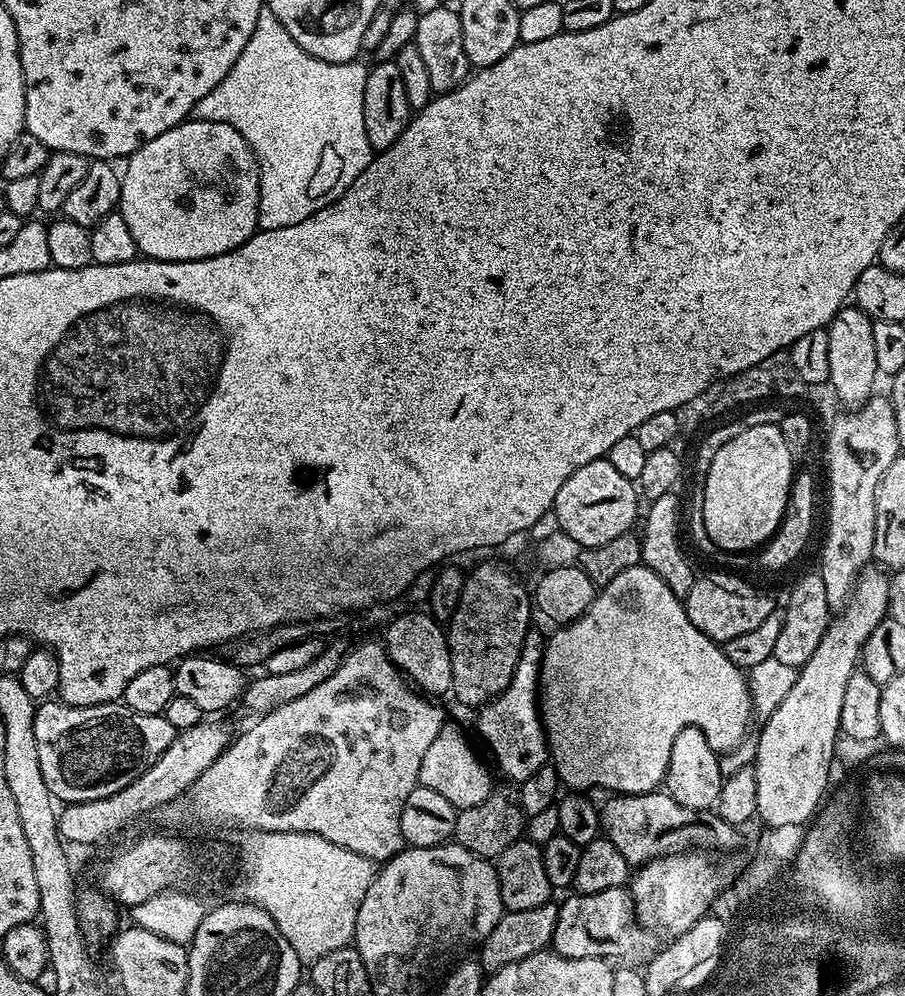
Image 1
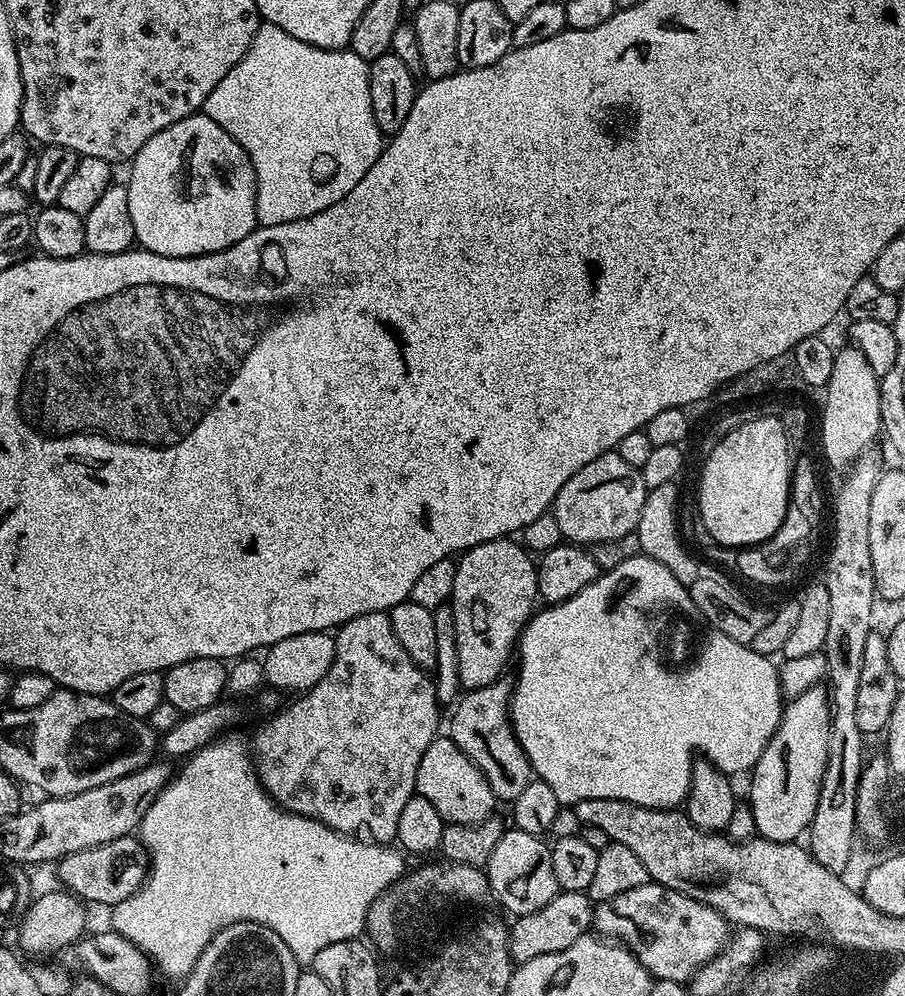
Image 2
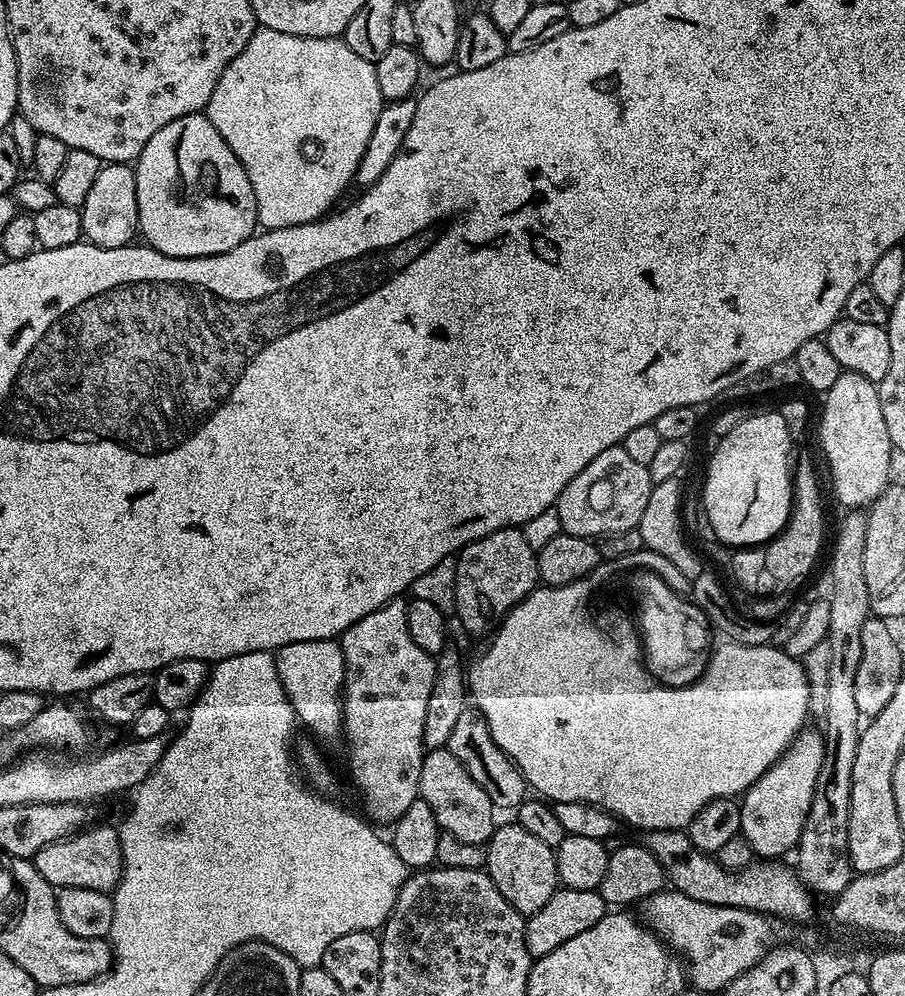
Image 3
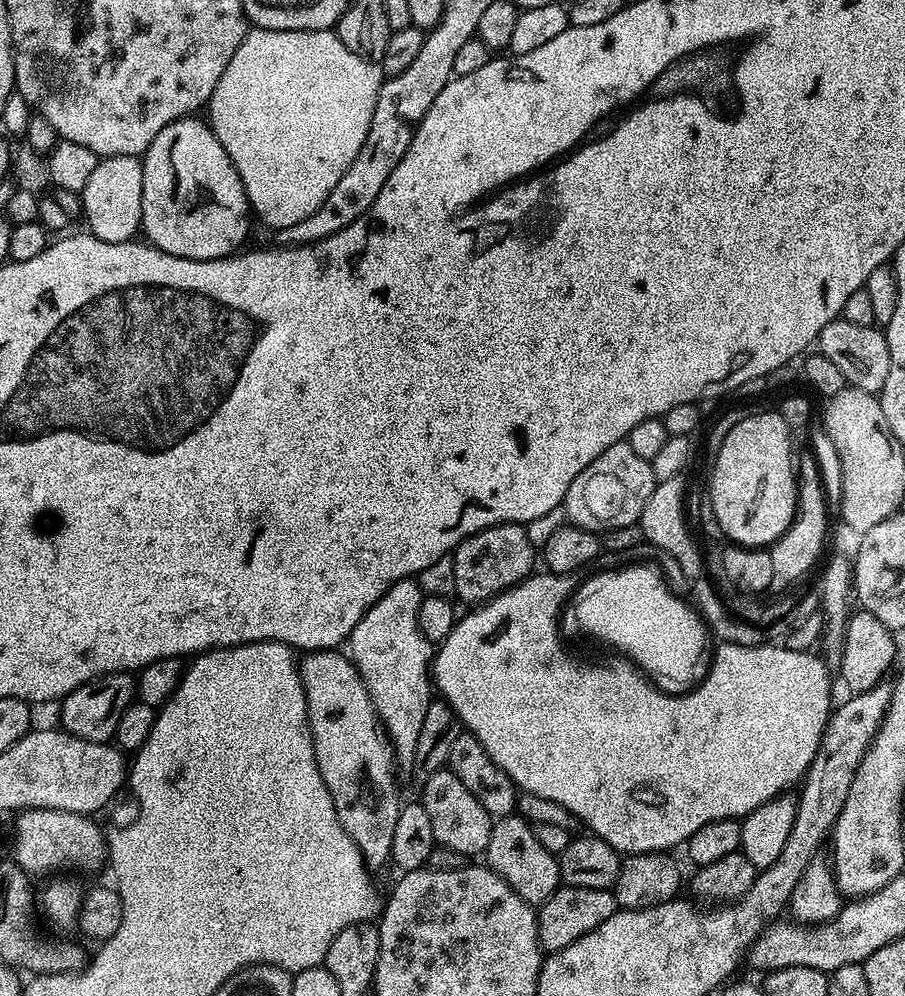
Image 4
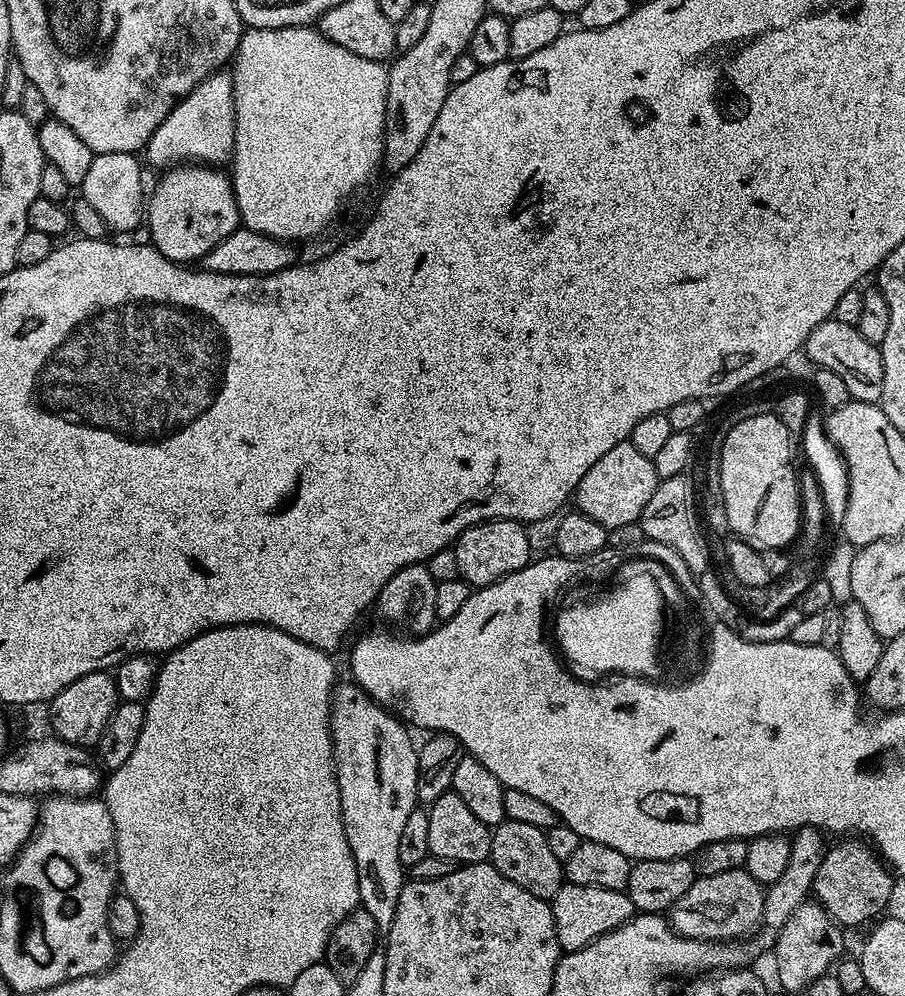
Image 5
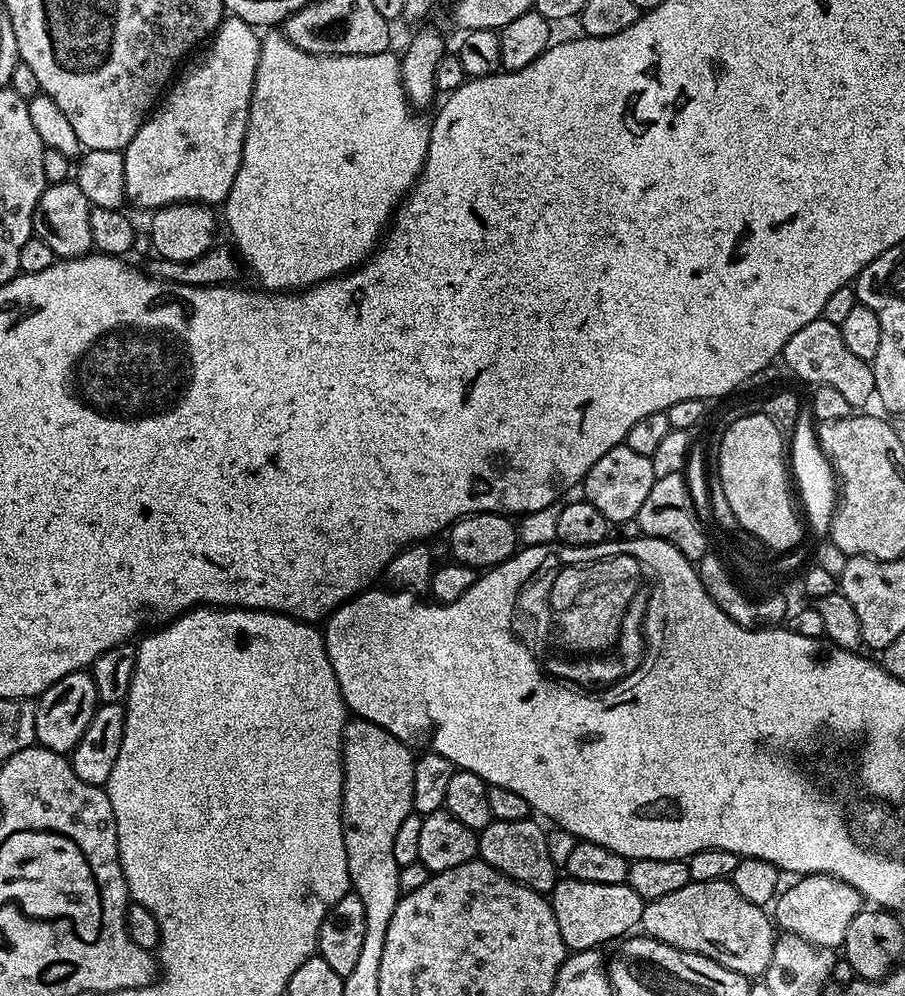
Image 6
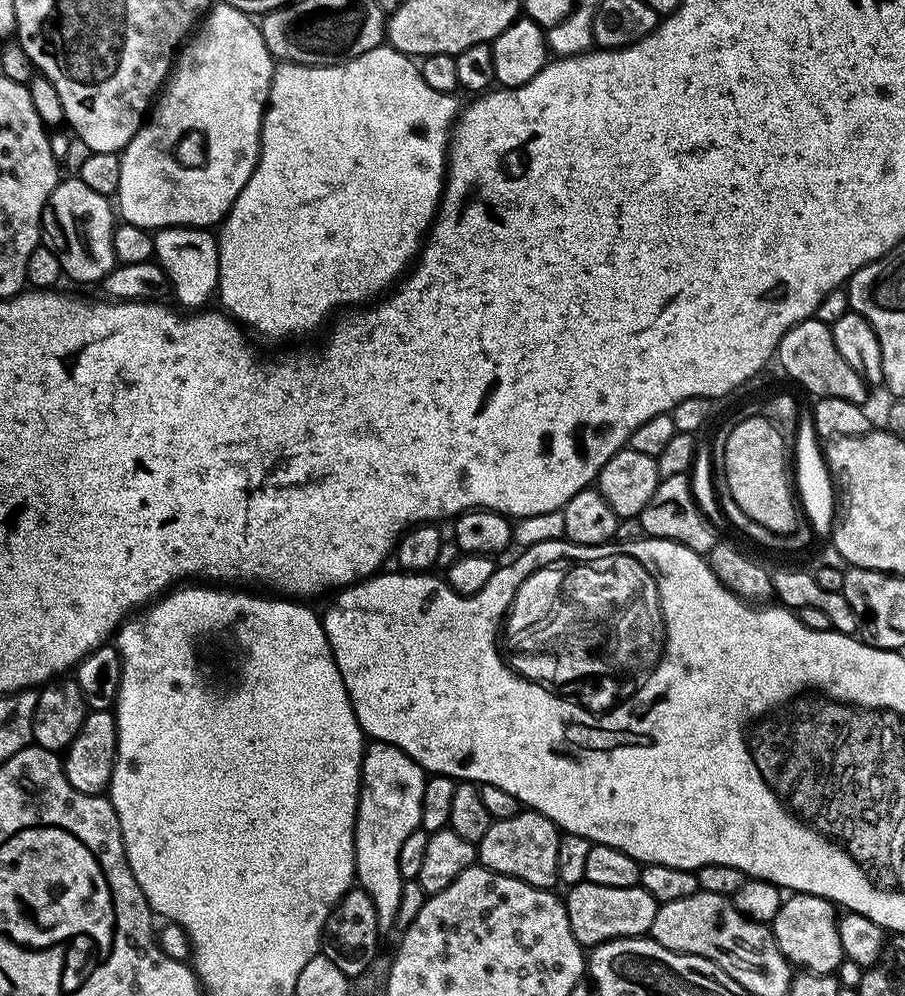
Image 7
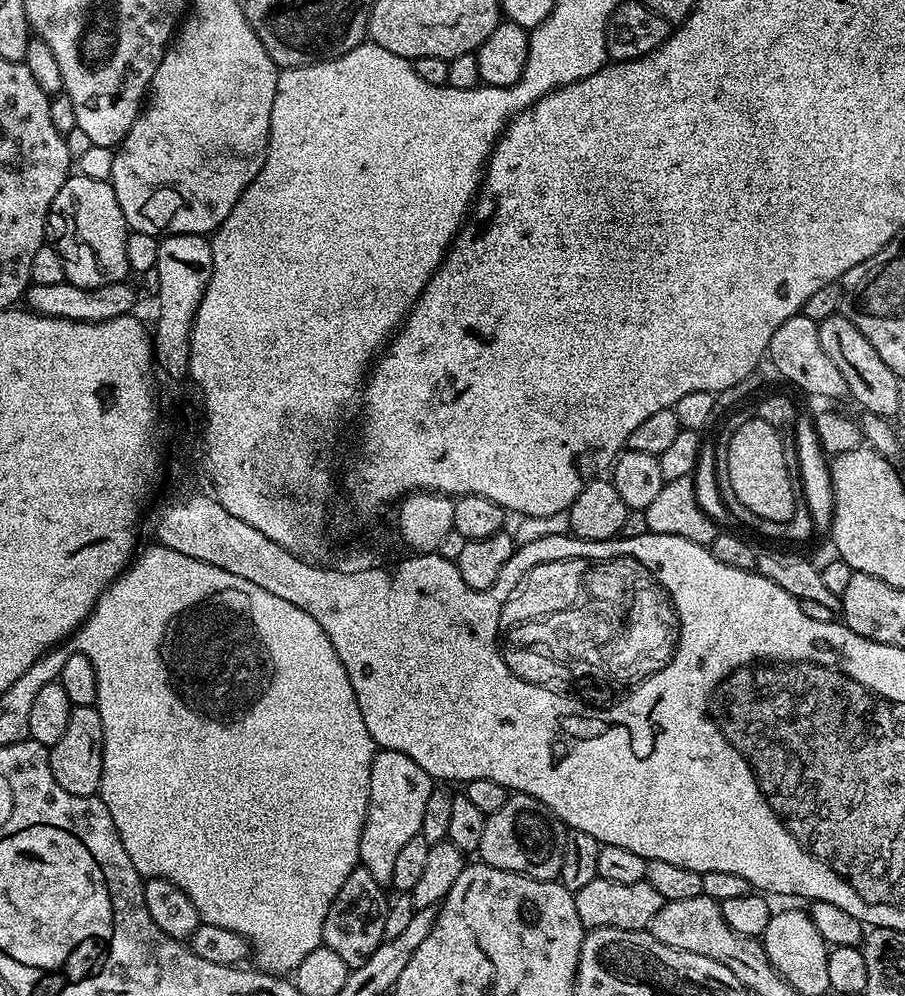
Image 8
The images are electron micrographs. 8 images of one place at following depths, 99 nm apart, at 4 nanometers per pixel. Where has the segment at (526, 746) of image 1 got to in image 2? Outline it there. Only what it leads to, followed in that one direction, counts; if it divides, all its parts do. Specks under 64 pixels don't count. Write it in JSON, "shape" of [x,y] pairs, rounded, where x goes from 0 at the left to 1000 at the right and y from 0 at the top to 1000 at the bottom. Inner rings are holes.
{"shape":[[[558,677],[551,683],[541,685],[541,689],[516,692],[498,712],[499,724],[495,731],[493,727],[494,738],[499,740],[506,753],[510,753],[510,757],[515,757],[515,761],[533,773],[537,785],[541,785],[541,793],[546,793],[552,805],[570,803],[590,781],[586,765],[566,732],[564,704],[567,690],[567,680]]]}

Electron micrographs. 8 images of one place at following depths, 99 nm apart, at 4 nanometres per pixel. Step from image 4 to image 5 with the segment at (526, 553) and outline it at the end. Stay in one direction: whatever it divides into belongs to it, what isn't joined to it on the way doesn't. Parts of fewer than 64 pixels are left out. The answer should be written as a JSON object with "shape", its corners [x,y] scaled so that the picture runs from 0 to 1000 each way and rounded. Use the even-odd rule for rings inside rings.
{"shape":[[[535,522],[531,526],[519,528],[502,543],[504,550],[504,570],[507,581],[520,586],[523,591],[536,590],[539,586],[550,584],[557,578],[577,572],[589,561],[590,555],[583,543],[582,529],[572,522]]]}

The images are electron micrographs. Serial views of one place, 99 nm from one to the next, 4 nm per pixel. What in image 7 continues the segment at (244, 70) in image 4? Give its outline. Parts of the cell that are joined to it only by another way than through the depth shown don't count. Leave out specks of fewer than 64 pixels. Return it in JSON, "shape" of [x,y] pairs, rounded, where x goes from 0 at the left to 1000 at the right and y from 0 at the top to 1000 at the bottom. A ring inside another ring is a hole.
{"shape":[[[432,46],[414,48],[390,60],[378,60],[375,64],[310,63],[302,71],[296,106],[292,109],[287,161],[283,164],[281,175],[276,175],[276,183],[267,187],[267,195],[259,199],[259,207],[254,207],[252,216],[241,229],[242,308],[271,330],[280,329],[301,341],[309,341],[313,337],[336,337],[347,332],[366,313],[375,314],[380,311],[375,309],[383,305],[398,307],[410,302],[407,301],[410,297],[419,298],[428,294],[461,260],[473,230],[482,219],[482,212],[486,209],[495,164],[495,143],[506,115],[504,99],[501,94],[488,94],[471,86],[471,82],[466,82],[461,61]]]}

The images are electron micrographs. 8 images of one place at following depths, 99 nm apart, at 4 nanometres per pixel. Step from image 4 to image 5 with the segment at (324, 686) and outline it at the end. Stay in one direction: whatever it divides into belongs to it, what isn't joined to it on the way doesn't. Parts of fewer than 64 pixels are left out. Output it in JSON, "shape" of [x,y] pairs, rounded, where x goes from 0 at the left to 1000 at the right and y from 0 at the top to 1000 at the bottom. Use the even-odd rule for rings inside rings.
{"shape":[[[392,685],[372,686],[367,701],[367,720],[365,721],[365,733],[367,734],[367,764],[371,770],[371,784],[373,785],[373,793],[376,794],[376,816],[378,817],[378,825],[382,833],[382,845],[387,845],[387,853],[391,857],[391,869],[396,873],[396,898],[398,899],[397,911],[404,914],[404,918],[409,918],[409,922],[413,922],[417,933],[428,934],[435,926],[435,914],[440,914],[440,898],[444,898],[449,887],[449,872],[445,865],[440,861],[440,844],[444,841],[444,833],[449,829],[449,821],[453,821],[453,817],[461,814],[462,804],[460,802],[460,786],[462,785],[462,751],[457,746],[455,748],[456,736],[430,712],[427,712],[410,703]]]}

